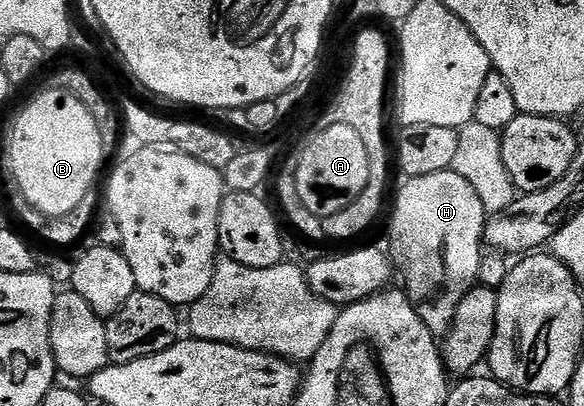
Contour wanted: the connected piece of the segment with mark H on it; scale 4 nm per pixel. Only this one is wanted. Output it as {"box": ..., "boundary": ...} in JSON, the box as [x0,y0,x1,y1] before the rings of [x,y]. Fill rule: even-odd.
{"box":[391,171,489,337],"boundary":[[[456,171],[429,173],[425,177],[407,179],[404,184],[395,195],[395,208],[391,211],[391,255],[395,258],[397,271],[399,266],[403,274],[402,286],[417,317],[425,321],[429,333],[445,337],[455,323],[457,305],[461,305],[465,293],[479,283],[479,266],[485,254],[483,230],[489,216],[481,205],[481,197],[473,193],[473,185]]]}

